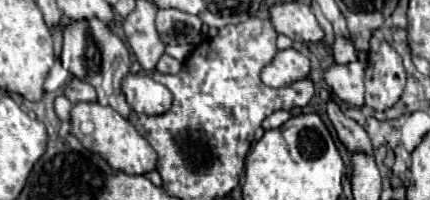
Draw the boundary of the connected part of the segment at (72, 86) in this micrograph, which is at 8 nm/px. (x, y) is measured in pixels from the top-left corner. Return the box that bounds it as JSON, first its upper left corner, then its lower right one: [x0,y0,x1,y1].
[63,77,97,105]

